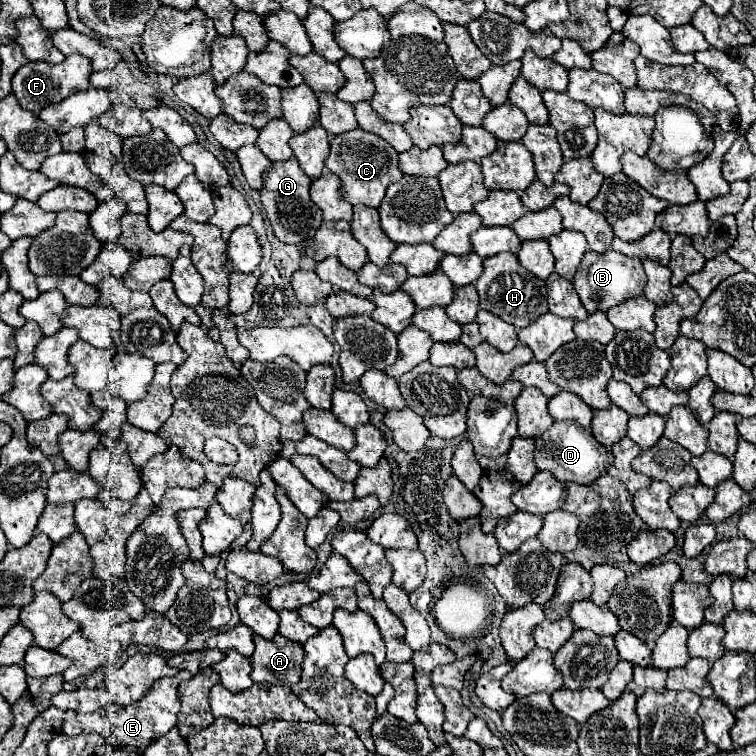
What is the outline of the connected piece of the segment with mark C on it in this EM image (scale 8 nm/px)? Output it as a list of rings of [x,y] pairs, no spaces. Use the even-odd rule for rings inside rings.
[[[354,129],[332,137],[326,167],[342,179],[342,197],[350,205],[366,205],[374,209],[380,207],[388,185],[400,181],[402,177],[402,171],[398,169],[396,149],[378,135],[372,135],[364,129]]]

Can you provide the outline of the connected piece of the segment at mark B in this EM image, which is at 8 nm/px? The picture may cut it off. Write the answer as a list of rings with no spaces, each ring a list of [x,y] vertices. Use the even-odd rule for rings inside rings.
[[[592,251],[584,253],[580,267],[576,271],[576,277],[574,277],[574,289],[590,315],[596,311],[608,311],[628,299],[640,297],[644,293],[644,285],[646,285],[646,273],[642,269],[642,261],[630,259],[616,251],[612,251],[610,255],[606,253],[600,255]]]

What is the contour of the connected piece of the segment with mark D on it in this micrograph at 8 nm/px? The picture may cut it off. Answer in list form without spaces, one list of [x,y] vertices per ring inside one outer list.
[[[556,421],[536,439],[534,463],[540,471],[550,471],[562,483],[590,485],[608,471],[608,465],[612,465],[612,451],[600,445],[588,429],[582,429],[574,421]]]

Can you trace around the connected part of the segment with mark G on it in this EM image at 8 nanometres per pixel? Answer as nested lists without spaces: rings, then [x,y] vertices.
[[[292,157],[288,161],[272,163],[272,167],[262,177],[260,201],[268,213],[268,221],[274,229],[274,235],[284,243],[300,243],[316,233],[322,223],[322,213],[310,199],[310,183],[312,179],[300,169],[298,161]]]

